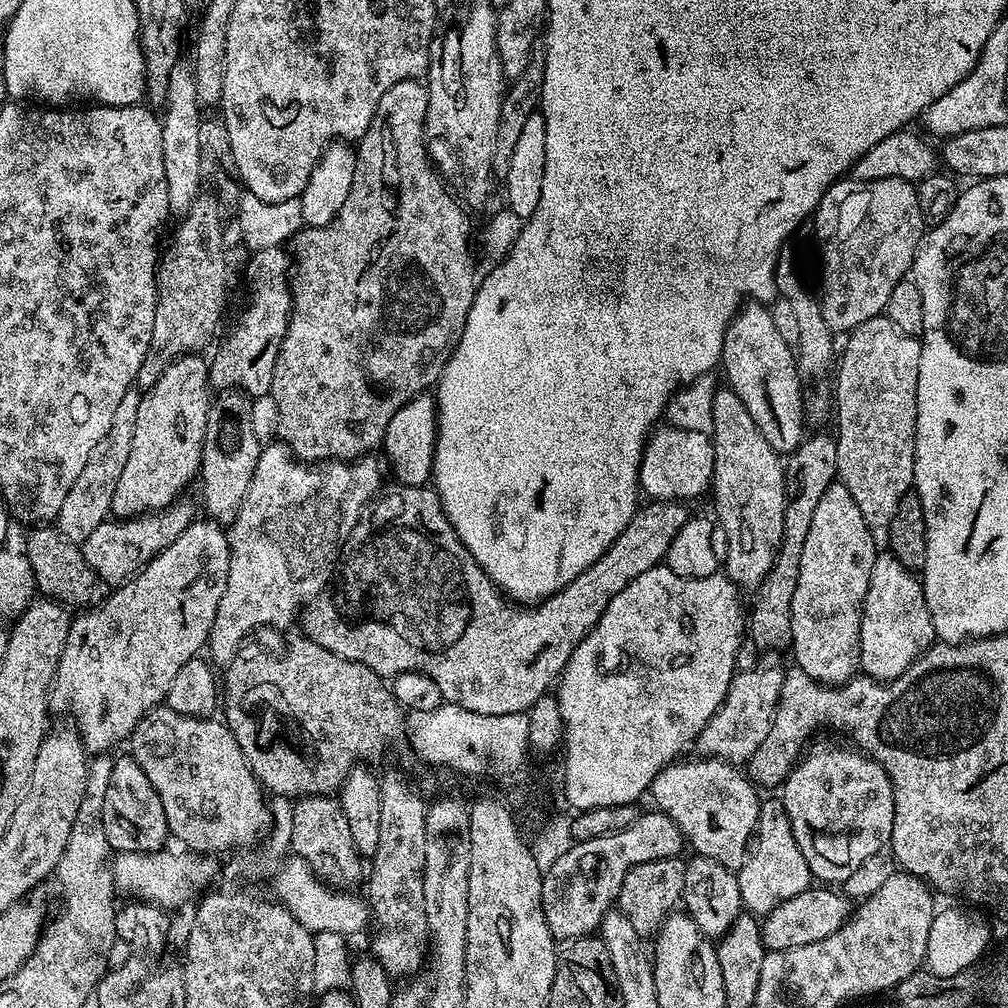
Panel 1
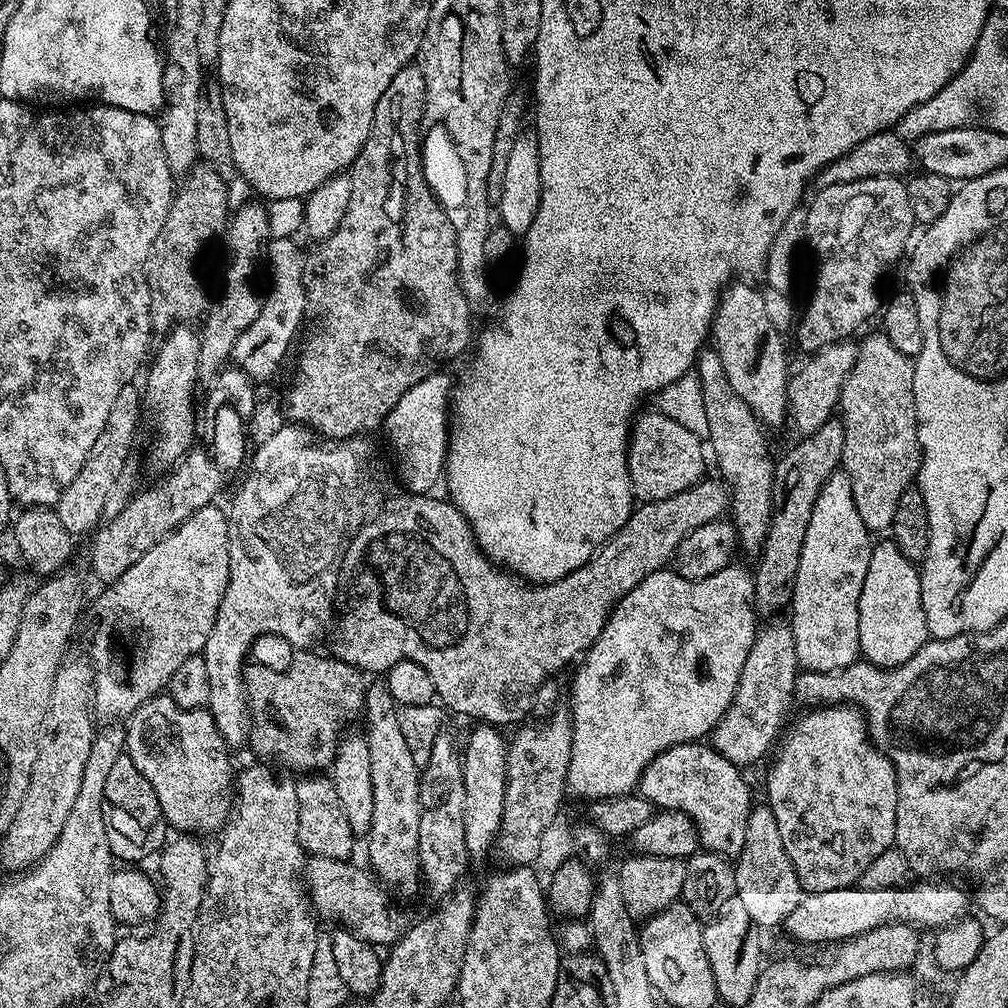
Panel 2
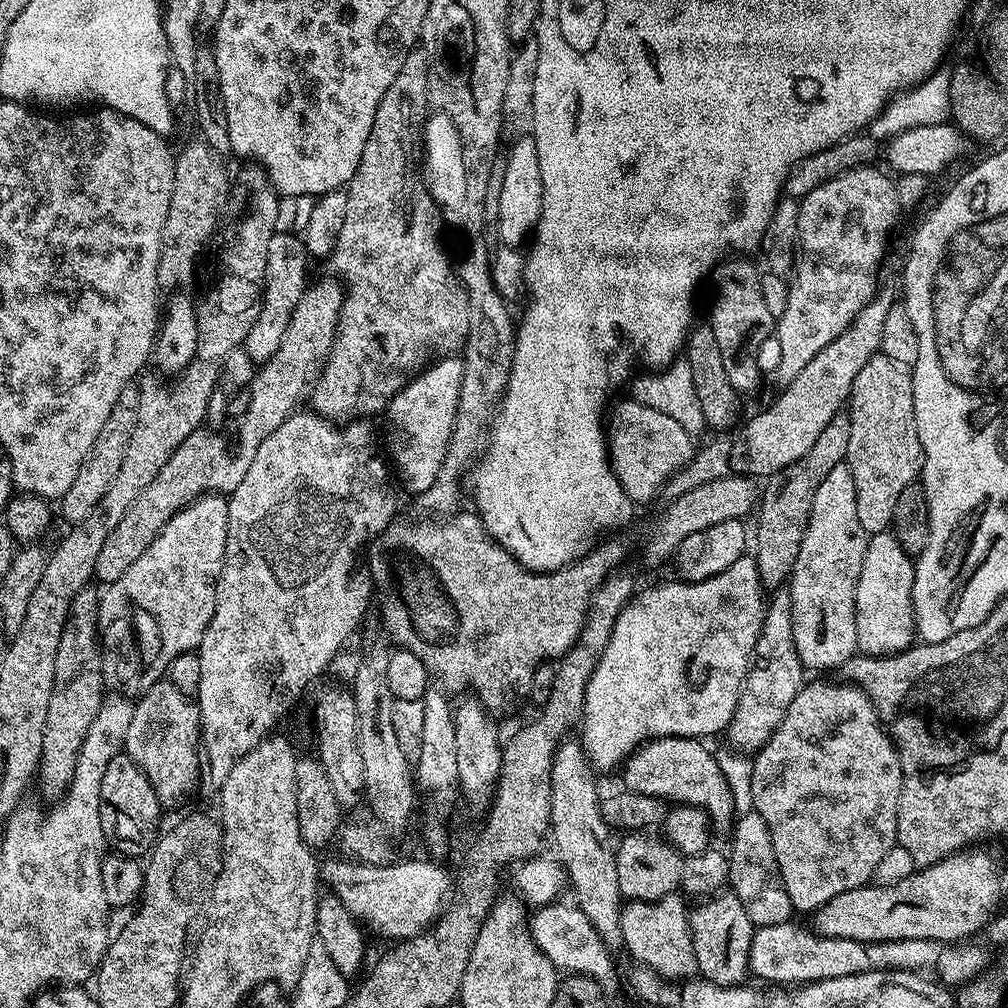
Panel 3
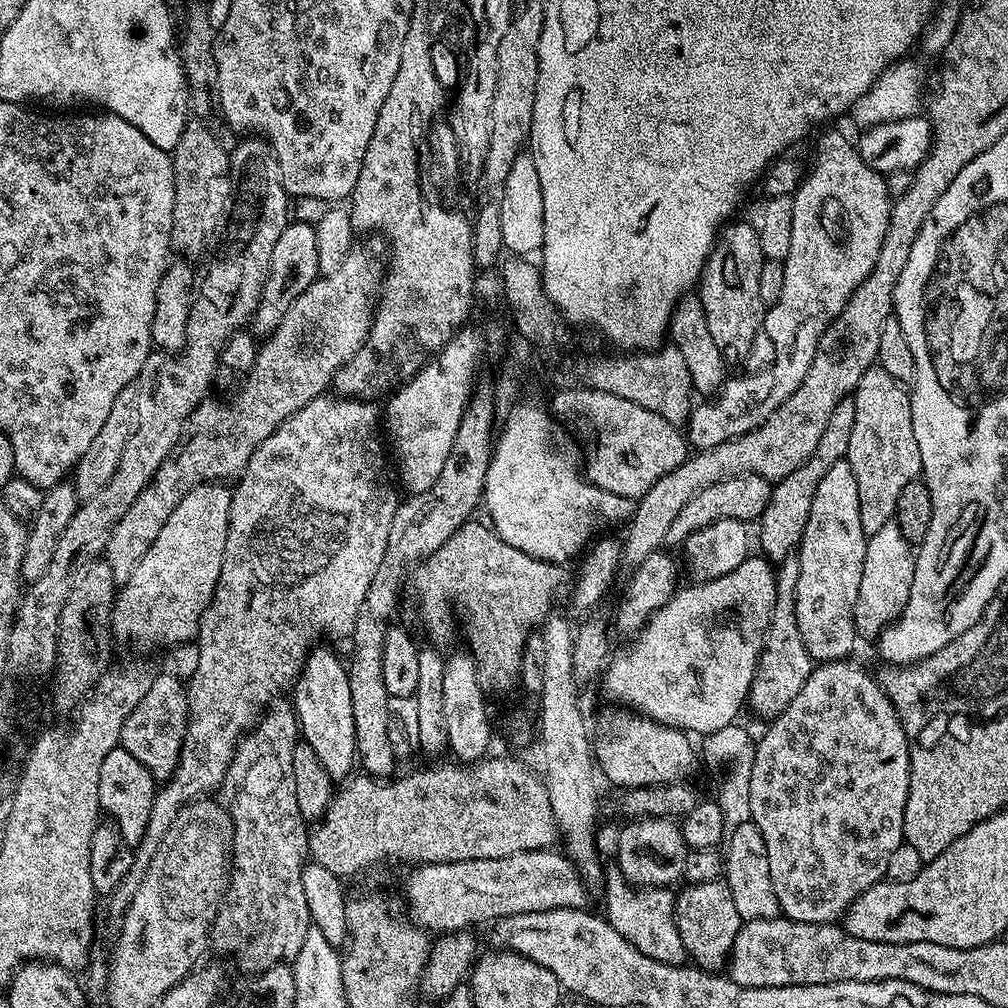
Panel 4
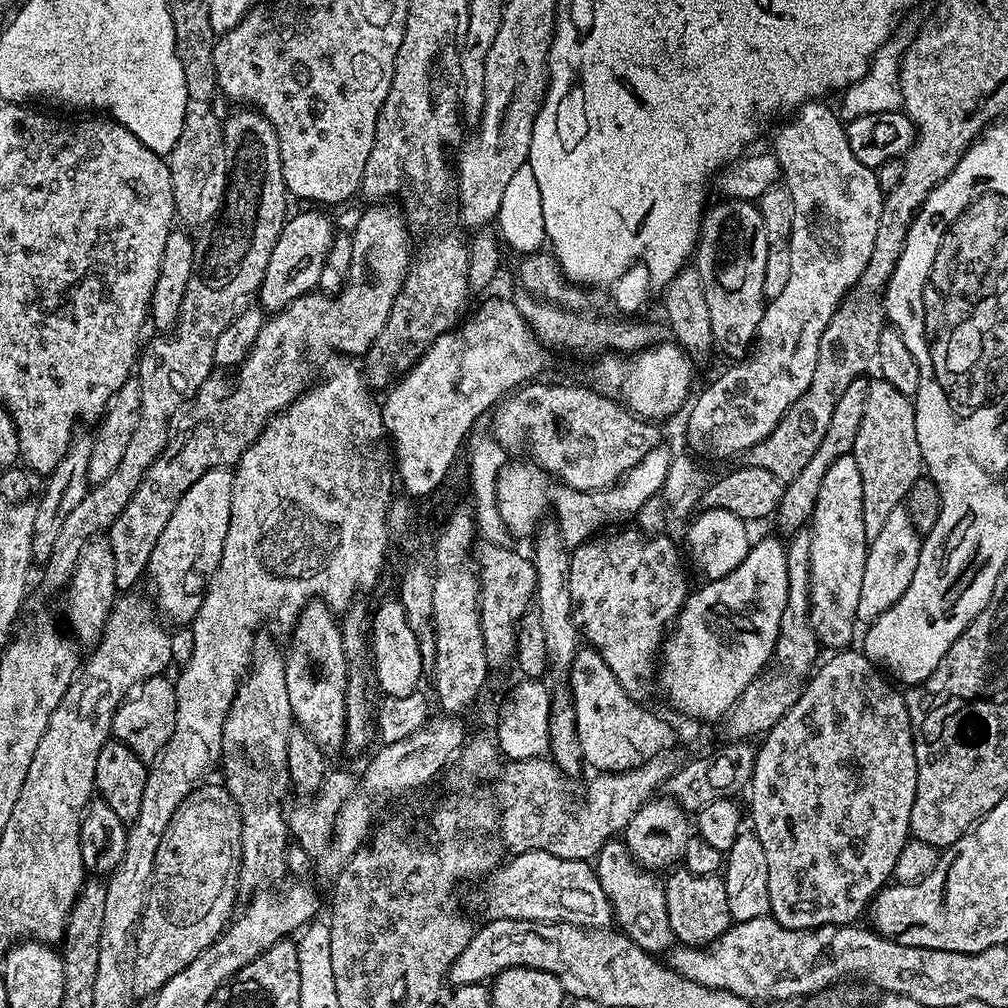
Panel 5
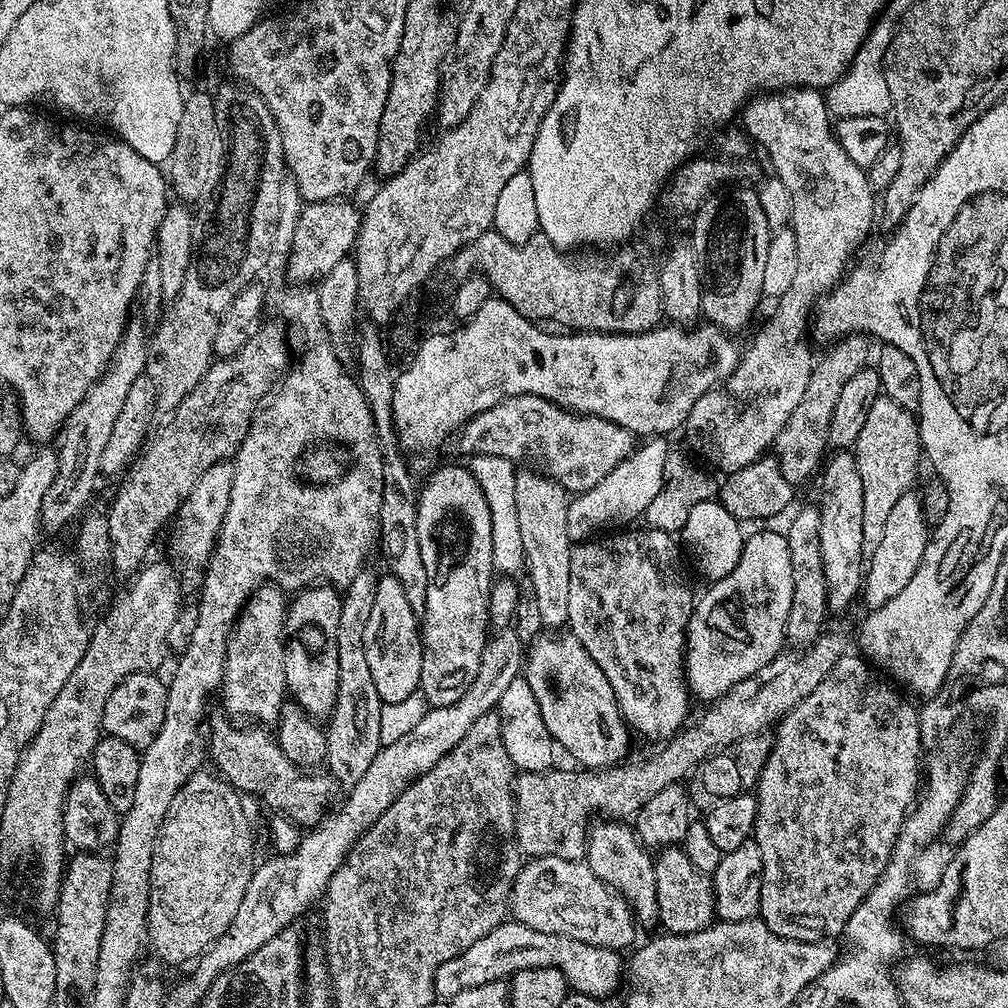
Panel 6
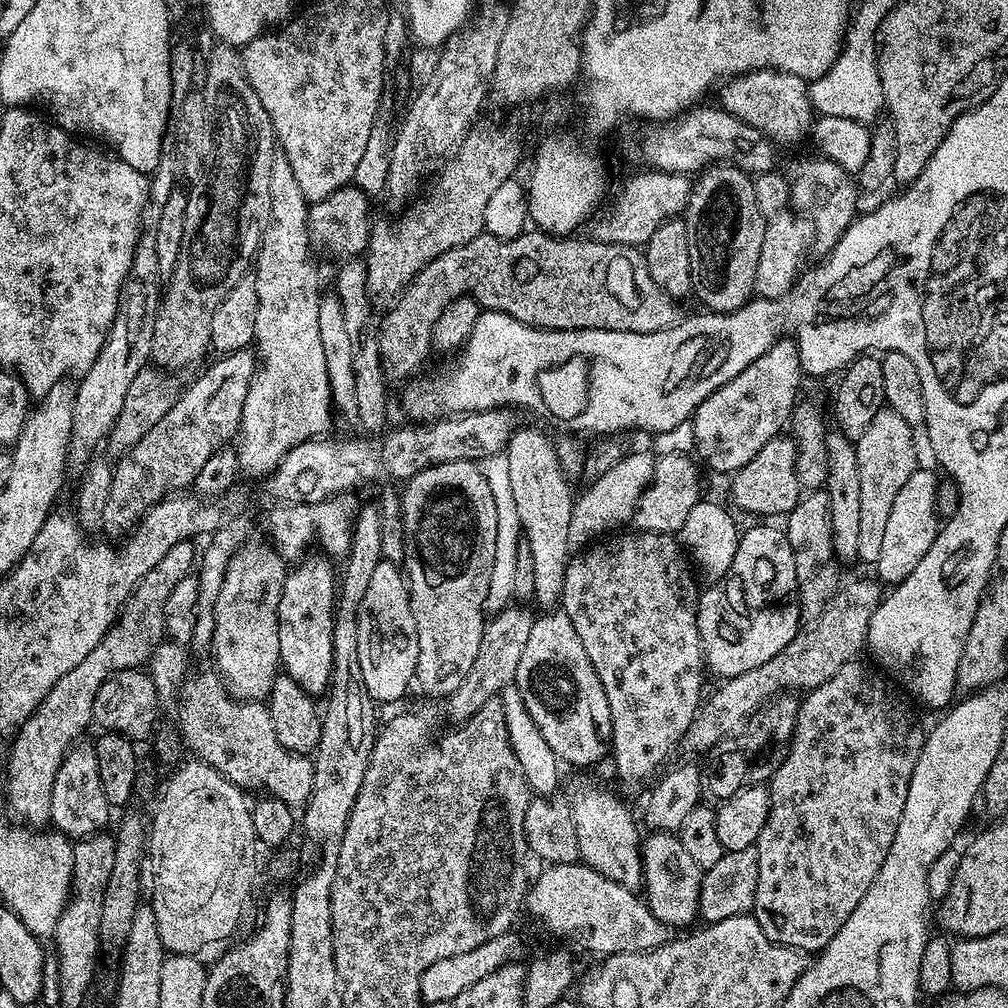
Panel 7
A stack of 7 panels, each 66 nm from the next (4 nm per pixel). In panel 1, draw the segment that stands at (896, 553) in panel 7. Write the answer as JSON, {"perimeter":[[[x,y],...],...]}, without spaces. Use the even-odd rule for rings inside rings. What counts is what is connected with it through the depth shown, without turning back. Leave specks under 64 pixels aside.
{"perimeter":[[[891,554],[877,555],[862,606],[859,671],[881,682],[896,680],[935,640],[923,583],[898,558]]]}

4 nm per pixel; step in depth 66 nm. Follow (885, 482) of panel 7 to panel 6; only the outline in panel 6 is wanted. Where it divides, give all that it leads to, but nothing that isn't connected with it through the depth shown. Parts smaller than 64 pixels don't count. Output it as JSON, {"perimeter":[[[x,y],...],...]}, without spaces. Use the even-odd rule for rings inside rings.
{"perimeter":[[[881,394],[874,406],[870,406],[870,414],[866,414],[854,455],[858,474],[862,474],[862,546],[865,553],[871,554],[882,543],[890,509],[913,487],[916,467],[920,460],[922,464],[919,419],[889,396]]]}

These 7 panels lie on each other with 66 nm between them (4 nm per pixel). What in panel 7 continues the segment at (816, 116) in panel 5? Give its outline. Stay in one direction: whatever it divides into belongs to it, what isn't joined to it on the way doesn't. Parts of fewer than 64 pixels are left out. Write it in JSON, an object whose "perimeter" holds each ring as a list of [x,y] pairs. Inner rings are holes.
{"perimeter":[[[759,68],[753,72],[747,72],[723,81],[722,87],[719,89],[721,92],[718,104],[724,111],[734,114],[734,118],[754,126],[754,130],[758,130],[777,145],[783,146],[783,144],[792,144],[795,140],[802,139],[803,136],[805,139],[809,135],[814,119],[814,109],[812,100],[808,96],[808,86],[809,81],[798,78],[794,74],[778,72],[775,68]],[[804,156],[801,160],[794,161],[788,170],[786,169],[786,177],[791,188],[791,207],[812,222],[814,235],[811,251],[815,255],[817,252],[817,257],[824,258],[840,241],[844,231],[858,215],[856,209],[858,188],[853,177],[842,166],[838,166],[832,160],[812,156]],[[781,338],[776,341],[762,358],[754,358],[738,378],[730,378],[726,386],[714,390],[698,405],[696,411],[692,413],[692,438],[694,441],[694,452],[697,452],[710,467],[716,472],[728,472],[734,474],[739,468],[744,468],[770,438],[781,435],[785,431],[786,425],[792,419],[792,409],[798,403],[796,395],[800,392],[800,376],[802,369],[800,367],[800,355],[796,349],[796,341],[792,338]]]}

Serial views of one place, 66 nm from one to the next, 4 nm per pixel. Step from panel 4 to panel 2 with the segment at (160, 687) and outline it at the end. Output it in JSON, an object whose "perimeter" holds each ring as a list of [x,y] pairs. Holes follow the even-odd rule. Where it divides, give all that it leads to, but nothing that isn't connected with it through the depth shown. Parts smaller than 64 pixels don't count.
{"perimeter":[[[161,694],[147,700],[137,712],[127,717],[126,755],[134,762],[134,766],[138,766],[138,770],[142,770],[146,782],[154,786],[154,794],[158,794],[158,806],[162,806],[164,819],[169,829],[177,833],[205,838],[211,832],[219,833],[228,821],[234,799],[234,771],[224,751],[224,739],[207,707],[179,708],[168,695]]]}

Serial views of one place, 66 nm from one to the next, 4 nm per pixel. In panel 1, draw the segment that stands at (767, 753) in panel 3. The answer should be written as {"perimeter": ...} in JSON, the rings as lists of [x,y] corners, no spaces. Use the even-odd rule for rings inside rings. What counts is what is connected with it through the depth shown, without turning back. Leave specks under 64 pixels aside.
{"perimeter":[[[824,748],[812,757],[809,755],[801,759],[782,785],[785,812],[802,857],[806,858],[813,877],[828,886],[843,885],[844,880],[850,878],[850,874],[854,874],[862,862],[866,862],[866,858],[889,847],[894,830],[894,814],[898,811],[896,795],[892,792],[892,783],[886,770],[882,770],[877,760],[871,760],[859,750],[848,748]]]}

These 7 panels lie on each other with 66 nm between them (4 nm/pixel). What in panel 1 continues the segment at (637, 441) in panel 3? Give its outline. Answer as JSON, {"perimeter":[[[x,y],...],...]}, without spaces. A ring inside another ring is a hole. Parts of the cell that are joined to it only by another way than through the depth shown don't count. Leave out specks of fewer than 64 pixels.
{"perimeter":[[[660,426],[648,437],[640,463],[640,487],[643,495],[656,502],[689,502],[712,487],[714,446],[706,432],[688,432],[685,428]]]}

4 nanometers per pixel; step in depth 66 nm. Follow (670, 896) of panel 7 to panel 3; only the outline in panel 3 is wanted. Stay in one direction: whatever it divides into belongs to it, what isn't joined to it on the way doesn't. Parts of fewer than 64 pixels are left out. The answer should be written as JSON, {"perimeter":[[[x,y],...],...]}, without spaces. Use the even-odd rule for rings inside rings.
{"perimeter":[[[731,890],[721,891],[697,904],[700,905],[691,909],[688,921],[699,975],[718,986],[735,988],[743,985],[747,981],[744,979],[750,976],[748,959],[754,931],[752,919],[746,914],[746,906]]]}

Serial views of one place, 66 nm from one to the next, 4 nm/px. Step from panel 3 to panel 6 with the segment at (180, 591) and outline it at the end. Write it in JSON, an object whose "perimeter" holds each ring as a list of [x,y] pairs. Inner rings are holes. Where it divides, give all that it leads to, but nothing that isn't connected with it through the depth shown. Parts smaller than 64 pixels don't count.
{"perimeter":[[[223,460],[210,466],[210,470],[206,470],[206,474],[198,478],[194,490],[190,490],[186,502],[182,502],[179,513],[171,525],[172,541],[169,542],[168,548],[172,551],[171,559],[178,565],[180,583],[185,589],[199,589],[204,579],[204,570],[208,567],[212,552],[216,548],[216,541],[220,539],[220,527],[230,506],[230,490],[233,486],[232,460]]]}

